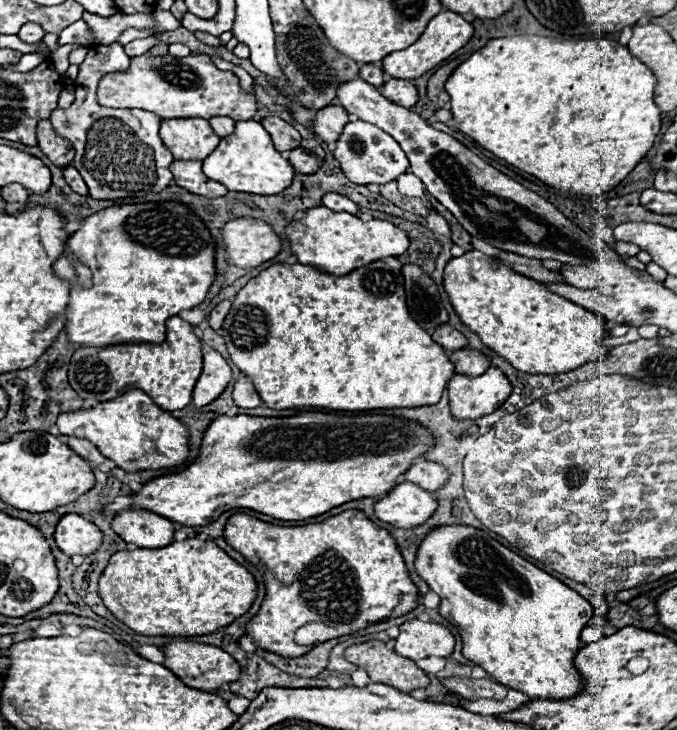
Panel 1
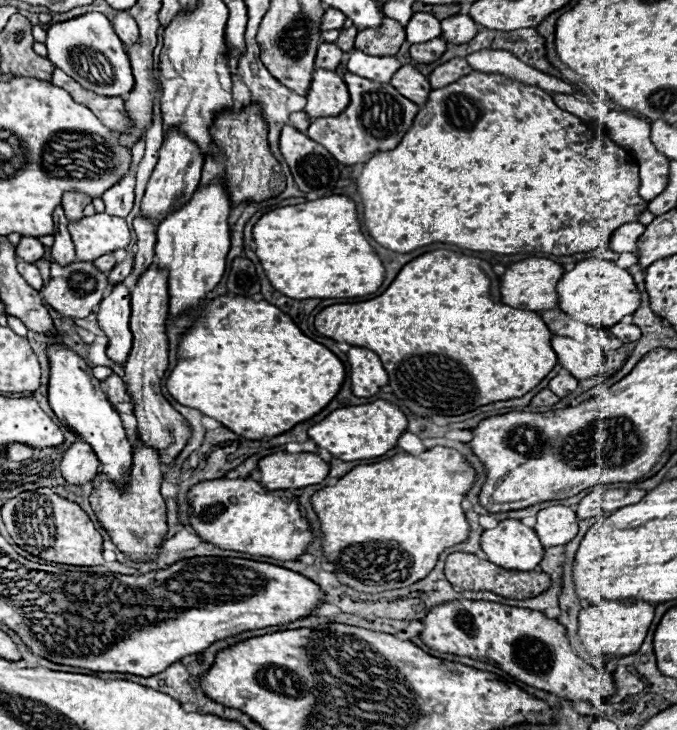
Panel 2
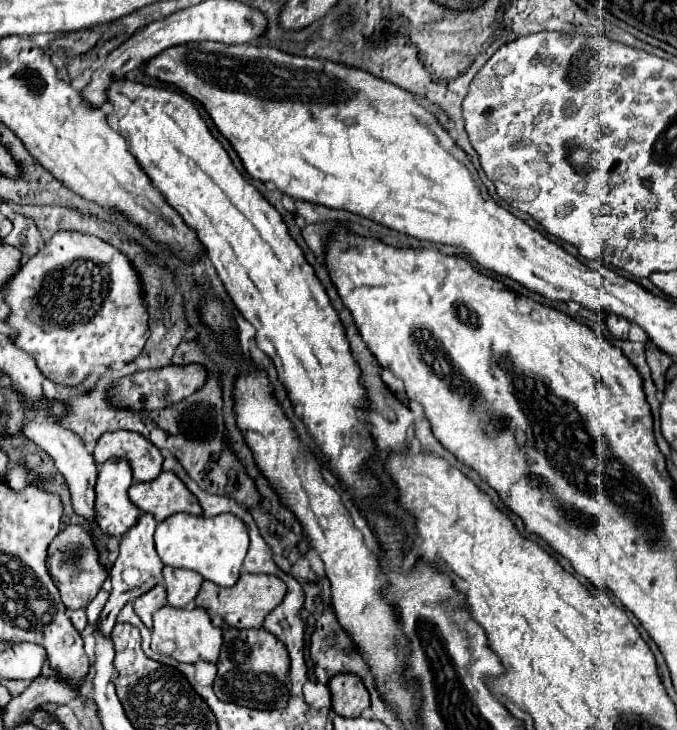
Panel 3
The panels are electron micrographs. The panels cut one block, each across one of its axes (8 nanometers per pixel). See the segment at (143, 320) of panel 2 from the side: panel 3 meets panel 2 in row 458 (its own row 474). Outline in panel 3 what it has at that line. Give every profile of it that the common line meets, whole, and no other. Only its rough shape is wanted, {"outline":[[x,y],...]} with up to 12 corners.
{"outline":[[162,472],[130,486],[130,500],[158,522],[202,514],[196,496]]}

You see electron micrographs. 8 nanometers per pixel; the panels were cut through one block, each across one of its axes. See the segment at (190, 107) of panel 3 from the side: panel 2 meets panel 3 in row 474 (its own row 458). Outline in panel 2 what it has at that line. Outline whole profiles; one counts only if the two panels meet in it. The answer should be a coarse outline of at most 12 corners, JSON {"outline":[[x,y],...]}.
{"outline":[[388,400],[334,410],[308,430],[344,462],[396,448],[408,418]]}

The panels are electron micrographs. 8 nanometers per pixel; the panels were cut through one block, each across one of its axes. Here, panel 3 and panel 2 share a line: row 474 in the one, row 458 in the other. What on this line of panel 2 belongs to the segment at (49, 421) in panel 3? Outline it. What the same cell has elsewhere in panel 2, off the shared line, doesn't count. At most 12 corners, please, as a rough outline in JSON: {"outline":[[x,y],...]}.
{"outline":[[74,442],[62,456],[68,484],[88,484],[98,474],[90,444]]}

